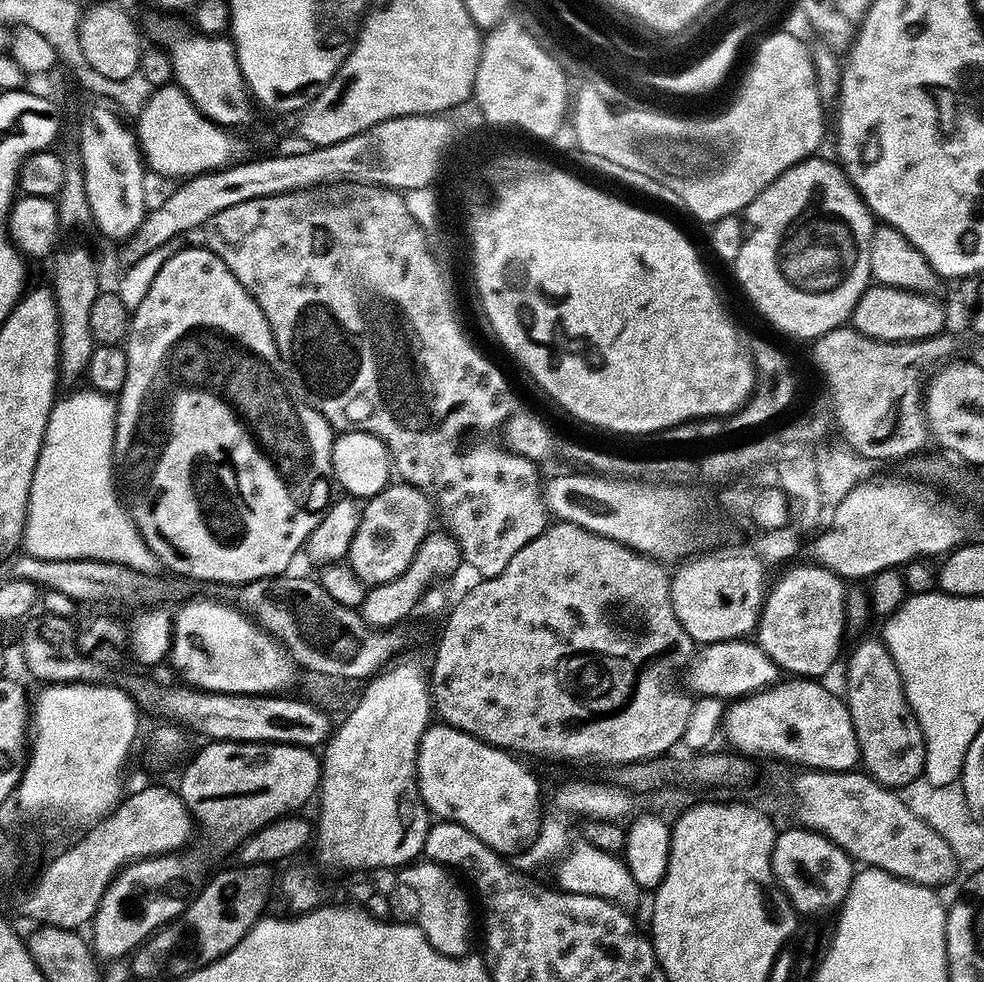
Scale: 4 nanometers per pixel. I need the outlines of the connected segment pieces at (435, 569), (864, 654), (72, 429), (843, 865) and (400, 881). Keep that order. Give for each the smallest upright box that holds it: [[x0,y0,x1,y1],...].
[[360,531,462,630],[846,639,926,790],[23,388,161,575],[772,826,853,913],[390,860,470,957]]

